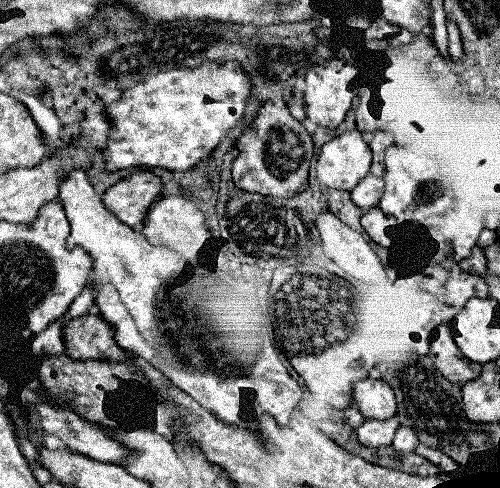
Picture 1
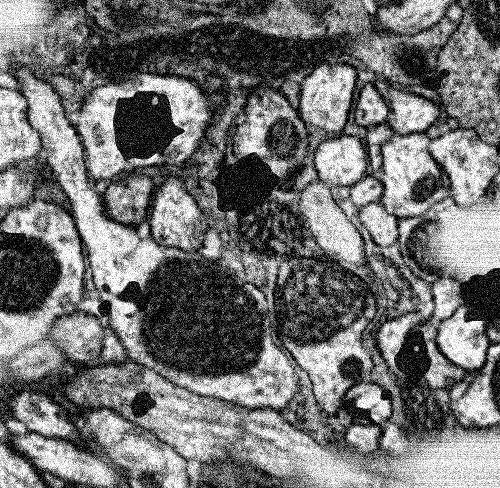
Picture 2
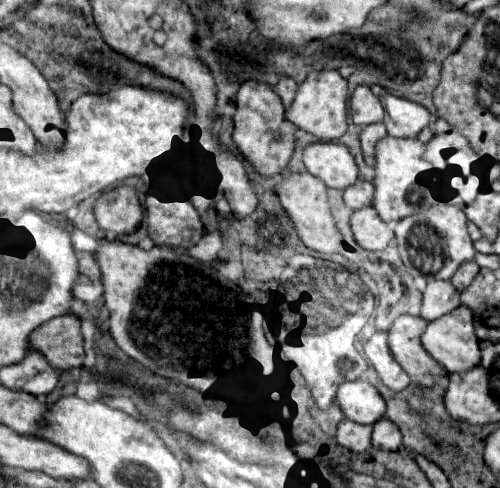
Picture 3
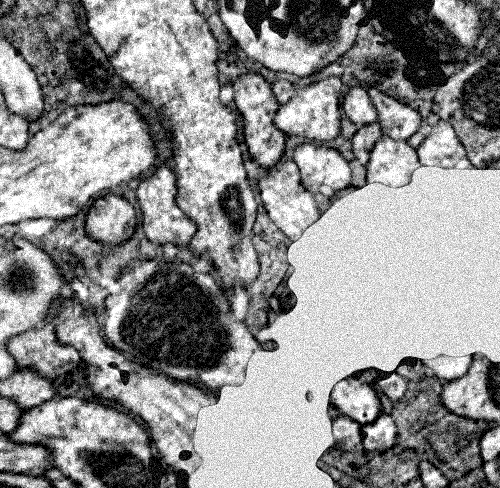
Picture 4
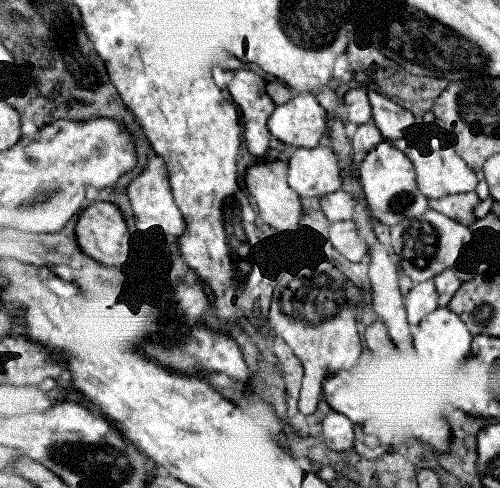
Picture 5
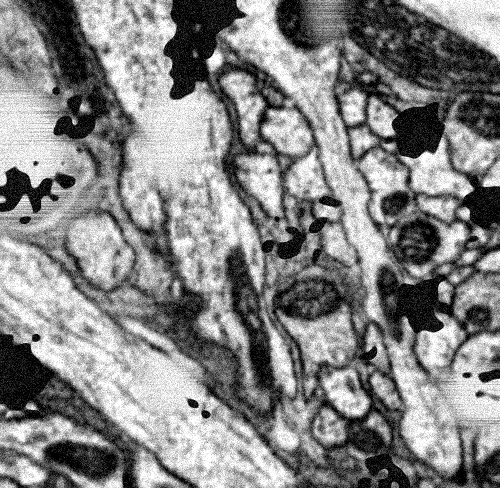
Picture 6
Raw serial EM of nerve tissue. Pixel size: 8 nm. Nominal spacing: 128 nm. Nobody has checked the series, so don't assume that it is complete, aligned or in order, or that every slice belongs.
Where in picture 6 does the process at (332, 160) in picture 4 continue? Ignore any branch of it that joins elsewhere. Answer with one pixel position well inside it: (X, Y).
(305, 179)

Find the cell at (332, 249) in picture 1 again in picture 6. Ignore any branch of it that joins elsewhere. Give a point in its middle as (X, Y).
(258, 173)

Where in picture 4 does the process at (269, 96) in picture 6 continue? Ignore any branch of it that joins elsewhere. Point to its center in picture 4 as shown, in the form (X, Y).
(284, 90)

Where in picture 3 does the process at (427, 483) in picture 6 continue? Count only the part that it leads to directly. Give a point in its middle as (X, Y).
(440, 482)

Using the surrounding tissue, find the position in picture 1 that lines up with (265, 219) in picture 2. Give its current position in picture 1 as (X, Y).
(260, 226)

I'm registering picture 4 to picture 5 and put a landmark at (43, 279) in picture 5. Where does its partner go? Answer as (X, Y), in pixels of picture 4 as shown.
(43, 279)

